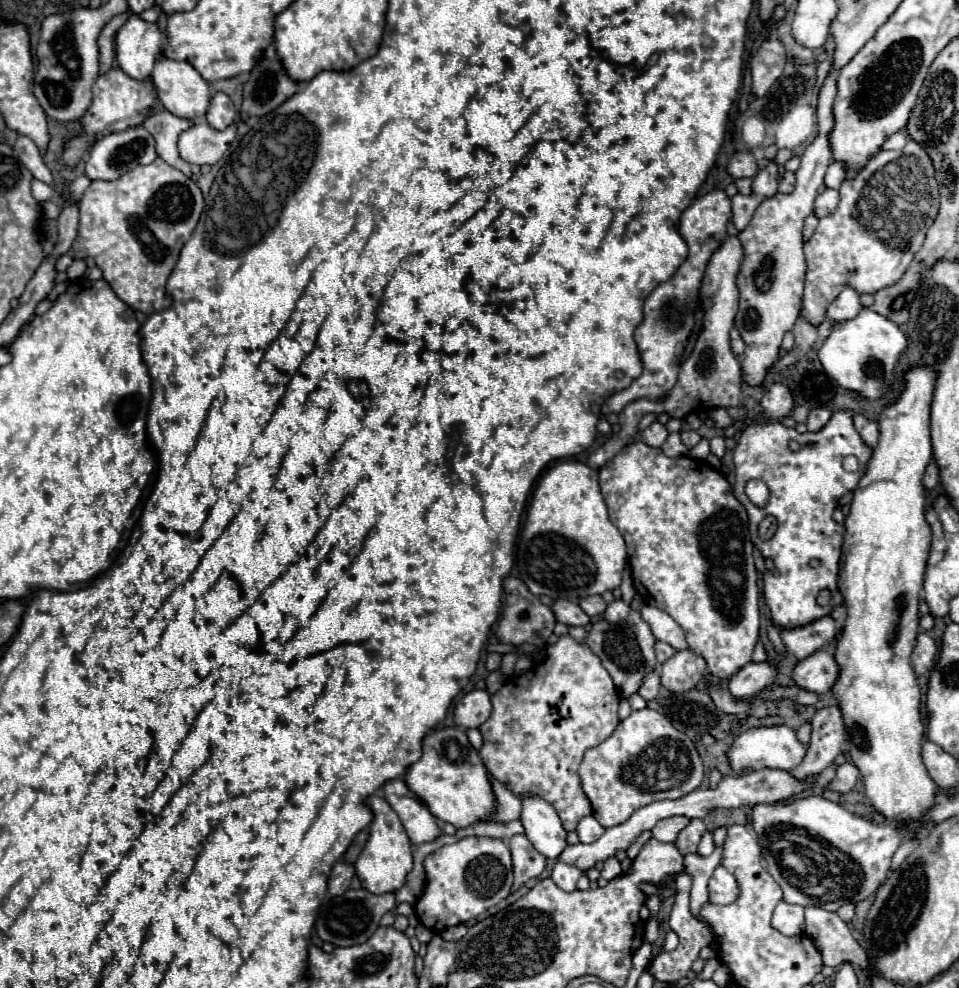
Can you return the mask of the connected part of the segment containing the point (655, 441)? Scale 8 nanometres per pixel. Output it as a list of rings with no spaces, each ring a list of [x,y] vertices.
[[[654,422],[654,424],[650,424],[644,432],[642,432],[642,442],[646,442],[648,446],[654,446],[654,448],[658,448],[658,446],[662,446],[664,444],[664,440],[668,438],[668,428],[666,428],[666,424],[662,424],[662,422]]]

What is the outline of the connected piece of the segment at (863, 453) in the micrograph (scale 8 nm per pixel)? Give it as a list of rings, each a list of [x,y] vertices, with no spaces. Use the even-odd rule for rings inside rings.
[[[834,412],[830,422],[814,434],[798,434],[794,428],[786,428],[780,422],[752,424],[742,432],[738,446],[734,448],[734,496],[746,506],[754,546],[762,552],[764,558],[770,558],[778,570],[778,574],[764,572],[762,578],[764,598],[774,624],[782,628],[802,626],[816,618],[828,616],[832,604],[842,604],[842,594],[836,588],[836,578],[844,526],[836,524],[832,520],[832,514],[838,506],[838,500],[858,486],[870,454],[872,450],[858,438],[850,412]],[[790,440],[796,440],[802,448],[790,450]],[[850,454],[854,454],[860,462],[860,468],[856,472],[846,472],[842,468],[842,460]],[[752,478],[760,478],[770,488],[770,498],[764,508],[752,504],[744,494],[744,486]],[[768,514],[778,520],[778,530],[770,540],[764,542],[758,538],[758,524]],[[812,558],[820,560],[818,568],[808,566]],[[822,590],[832,592],[832,598],[826,606],[820,606],[816,602]]]

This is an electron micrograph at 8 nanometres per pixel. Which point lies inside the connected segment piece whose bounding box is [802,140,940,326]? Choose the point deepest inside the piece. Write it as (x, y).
(867, 243)

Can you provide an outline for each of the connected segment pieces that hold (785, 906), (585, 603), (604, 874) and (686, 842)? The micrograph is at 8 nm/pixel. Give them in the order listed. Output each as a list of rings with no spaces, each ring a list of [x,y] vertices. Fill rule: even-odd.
[[[782,900],[772,914],[772,926],[784,936],[802,934],[804,932],[804,908]]]
[[[586,596],[580,600],[580,606],[588,616],[600,616],[606,610],[606,602],[602,596]]]
[[[608,858],[600,873],[602,878],[612,880],[612,878],[616,878],[618,874],[622,874],[622,866],[620,866],[620,862],[618,862],[616,858]]]
[[[694,818],[694,820],[690,820],[690,824],[678,834],[678,838],[676,838],[674,844],[678,846],[678,850],[680,850],[682,854],[692,854],[692,852],[696,852],[698,842],[700,842],[700,838],[704,836],[704,832],[706,832],[704,822],[702,822],[700,818]]]

